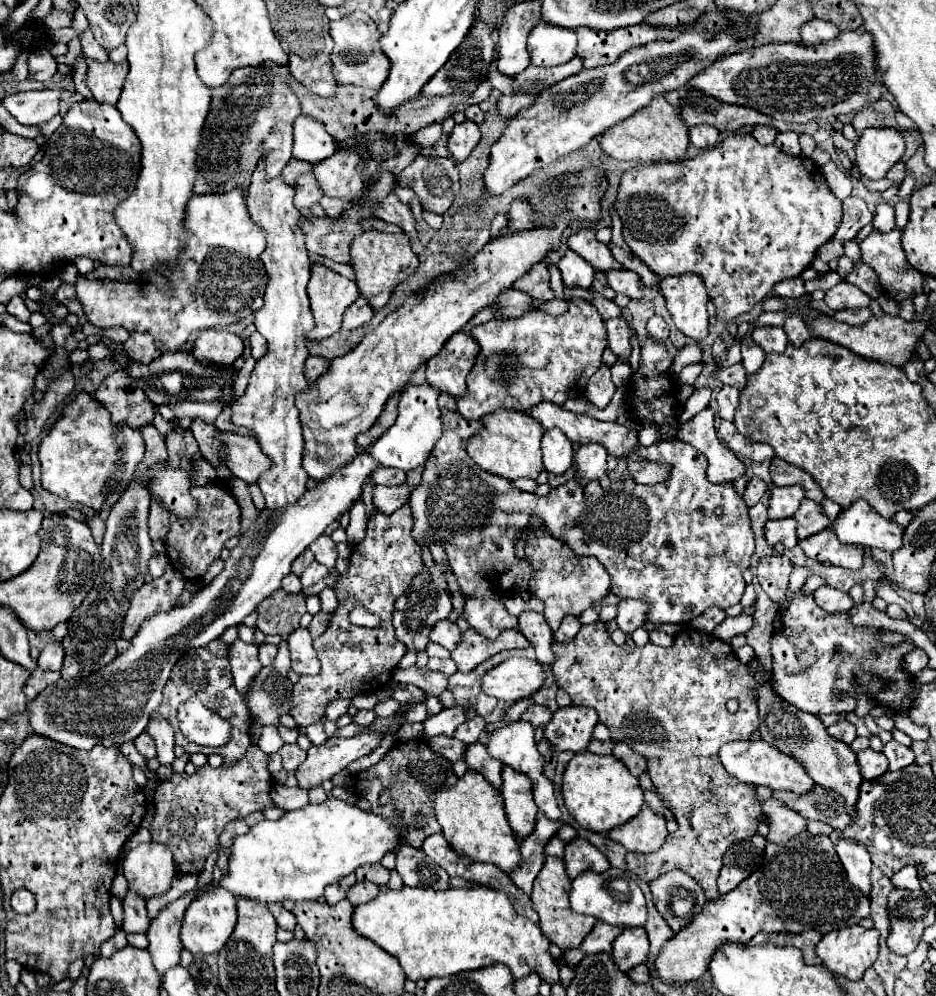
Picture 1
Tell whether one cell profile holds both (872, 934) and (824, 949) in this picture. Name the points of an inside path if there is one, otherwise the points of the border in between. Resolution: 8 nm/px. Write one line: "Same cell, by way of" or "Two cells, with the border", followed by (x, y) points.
Same cell, by way of (848, 955)

